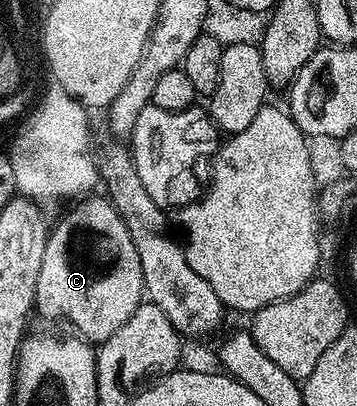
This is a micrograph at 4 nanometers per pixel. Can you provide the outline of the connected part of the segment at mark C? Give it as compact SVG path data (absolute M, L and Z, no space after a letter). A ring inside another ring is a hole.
M88 196L77 201L76 206L57 226L51 227L46 240L46 252L42 252L42 272L38 272L35 313L48 322L69 322L76 326L75 333L92 344L106 341L139 308L146 291L142 280L142 264L138 252L134 252L134 240L107 197Z

